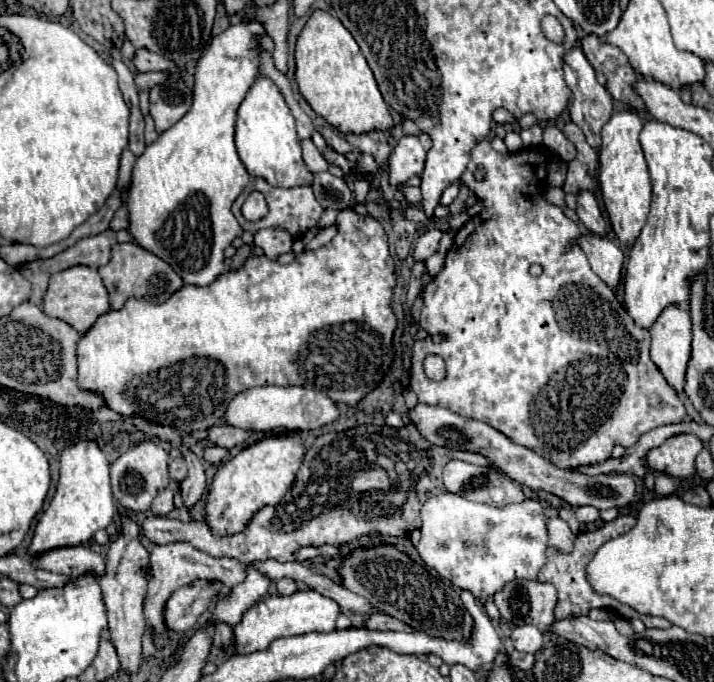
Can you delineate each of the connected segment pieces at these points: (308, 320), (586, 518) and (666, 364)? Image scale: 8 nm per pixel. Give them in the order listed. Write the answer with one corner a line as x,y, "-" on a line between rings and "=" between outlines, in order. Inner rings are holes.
344,209
336,215
336,227
338,233
336,237
316,249
316,251
304,251
296,255
296,259
288,265
280,265
276,261
270,261
268,257
250,257
246,263
236,269
236,271
224,271
222,275
216,277
214,283
206,287
196,287
196,285
182,285
174,297
164,301
162,305
150,305
148,301
142,299
128,299
126,305
120,311
108,311
98,321
94,327
80,339
78,343
78,383
82,389
96,391
104,397
106,405
114,409
116,413
122,415
142,415
150,421
162,423
176,427
178,431
190,433
198,429
208,429
214,423
218,423
224,413
228,403
234,399
236,393
246,391
250,387
264,387
264,385
280,385
280,387
290,387
290,385
302,385
302,387
316,387
316,391
326,393
332,401
336,403
346,403
346,405
356,405
366,393
376,389
384,375
388,373
392,361
394,361
394,349
392,349
392,335
396,331
396,315
392,311
392,297
394,297
394,285
396,285
396,265
388,249
388,237
384,233
384,227
374,219
374,217
362,217
352,209
=
578,507
576,509
576,519
580,523
594,523
598,519
598,509
594,509
594,507
=
680,305
666,307
656,323
650,327
652,333
652,349
650,357
664,373
666,381
682,393
686,365
690,359
690,313

